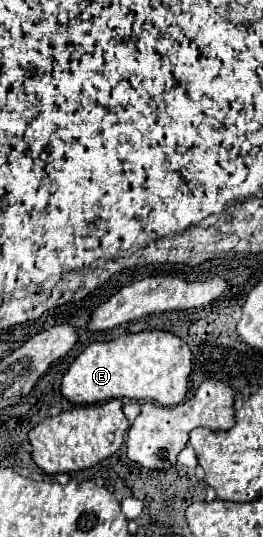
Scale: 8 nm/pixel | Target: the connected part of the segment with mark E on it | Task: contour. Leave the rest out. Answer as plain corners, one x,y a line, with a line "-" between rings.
167,331
129,333
113,341
91,343
67,369
61,393
73,403
101,403
109,399
157,401
159,405
179,405
187,393
191,373
191,351
177,335

